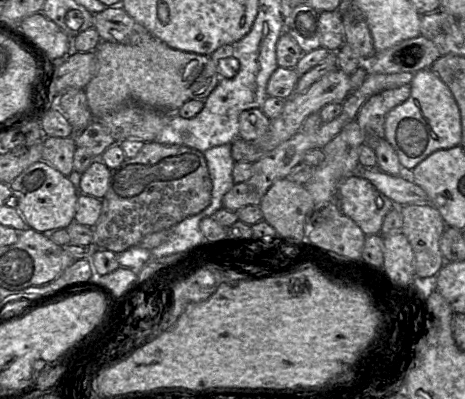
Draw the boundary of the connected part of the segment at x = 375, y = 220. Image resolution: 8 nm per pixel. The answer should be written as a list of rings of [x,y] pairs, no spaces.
[[[361,176],[338,182],[338,206],[365,235],[379,234],[383,219],[394,203]]]

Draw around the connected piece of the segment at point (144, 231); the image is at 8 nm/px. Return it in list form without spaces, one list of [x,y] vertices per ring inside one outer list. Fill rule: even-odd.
[[[144,143],[135,157],[125,158],[118,168],[111,170],[91,245],[118,255],[137,246],[148,234],[169,229],[202,212],[210,204],[211,194],[212,181],[202,152],[180,145]]]

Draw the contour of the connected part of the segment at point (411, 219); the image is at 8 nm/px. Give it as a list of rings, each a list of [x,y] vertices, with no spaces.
[[[406,204],[399,207],[403,221],[401,232],[414,253],[415,276],[436,276],[444,265],[440,238],[447,226],[442,216],[431,204]]]

